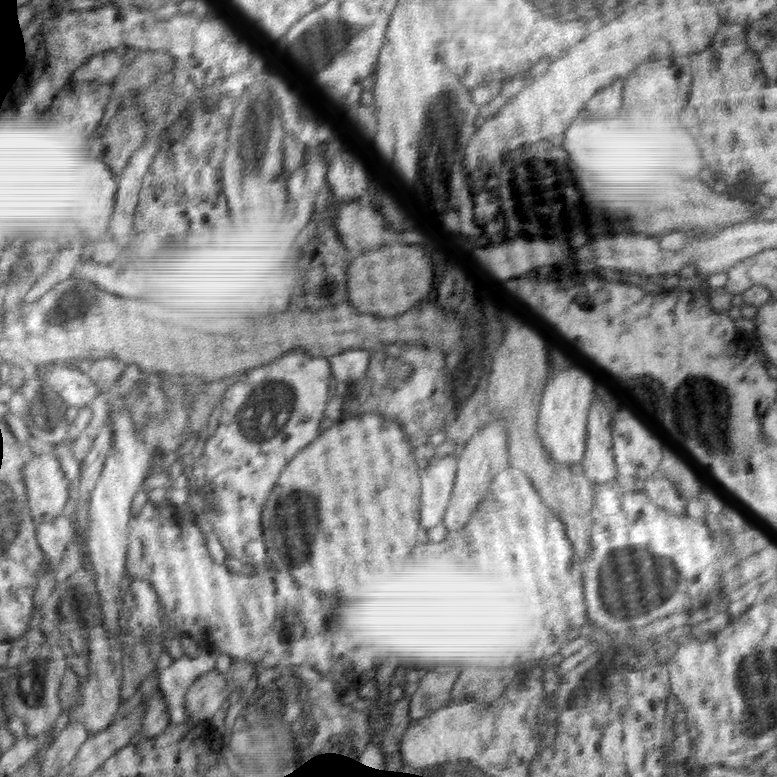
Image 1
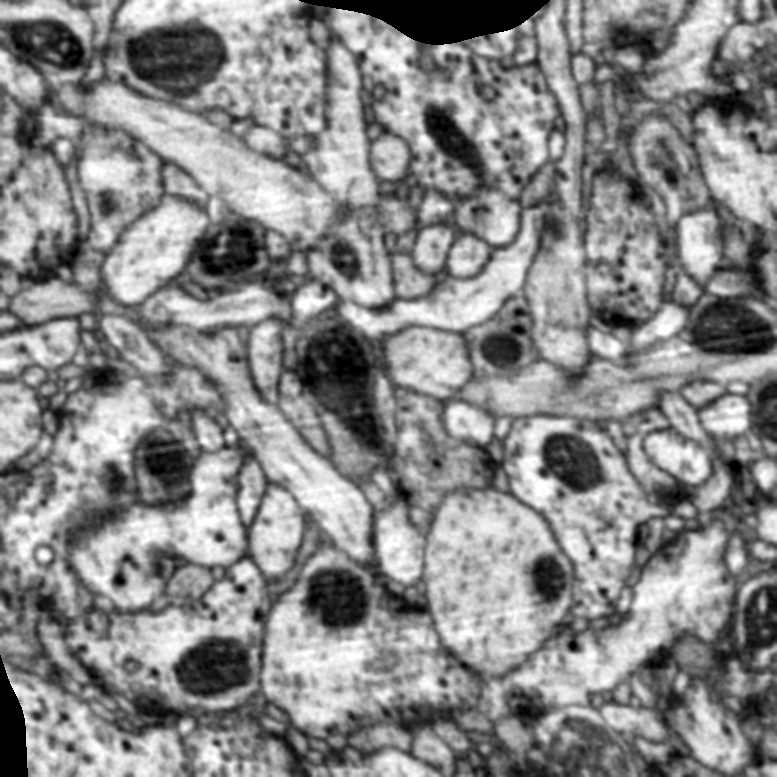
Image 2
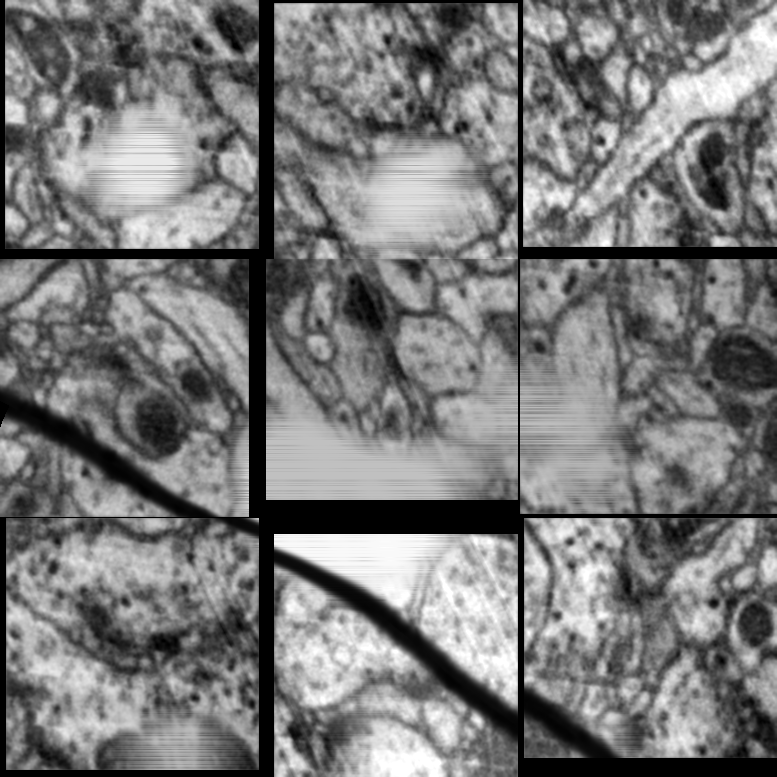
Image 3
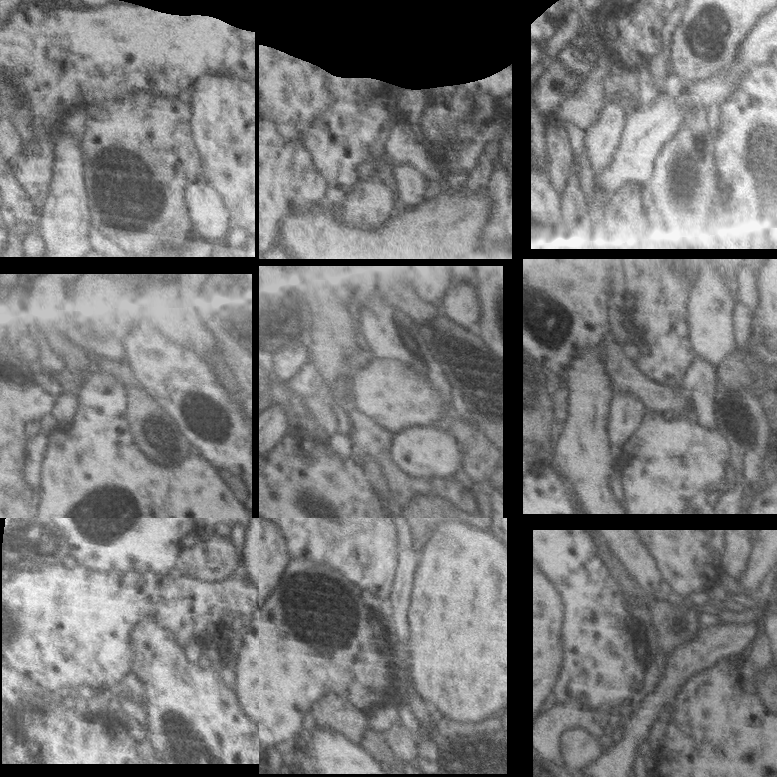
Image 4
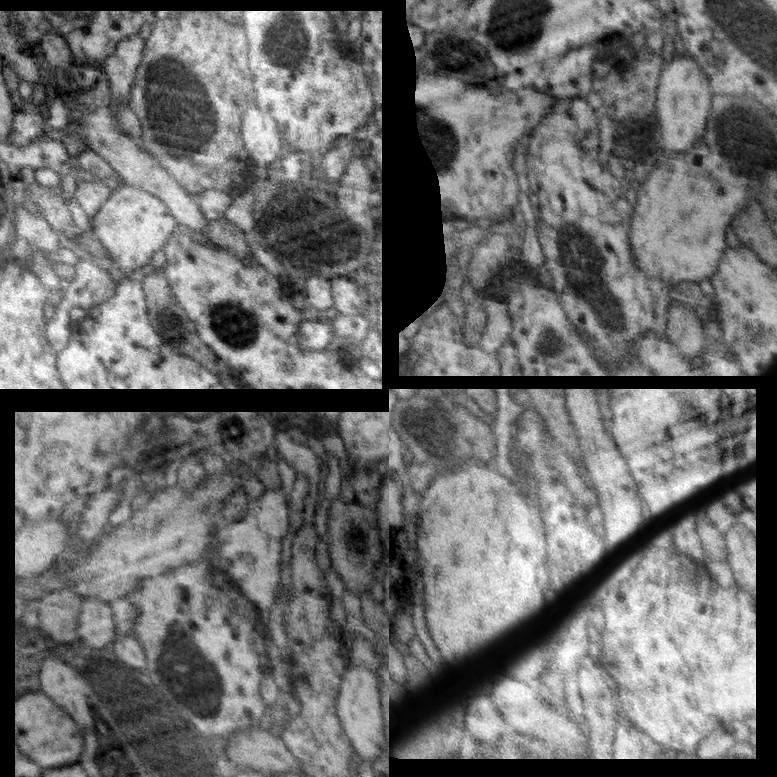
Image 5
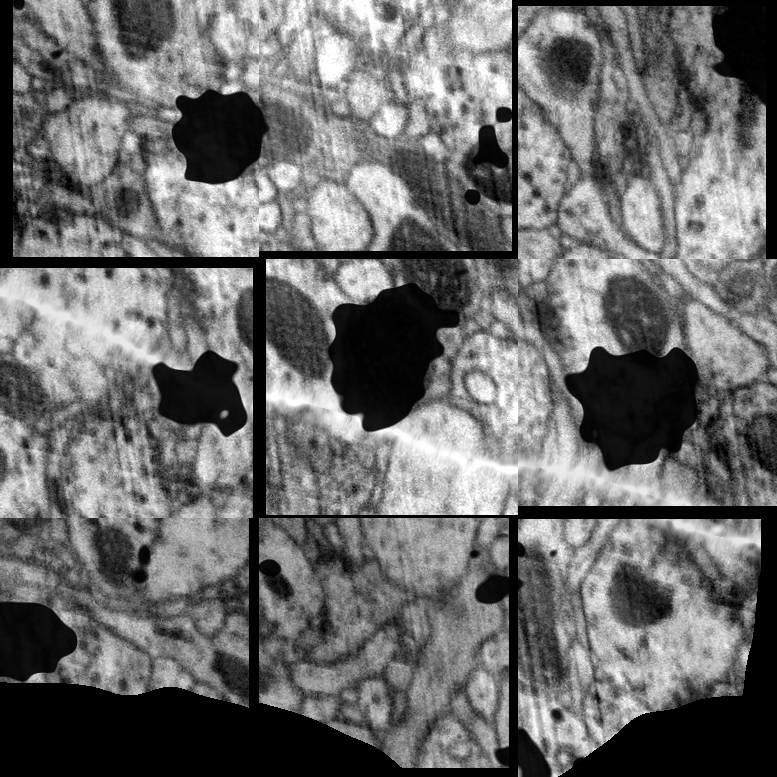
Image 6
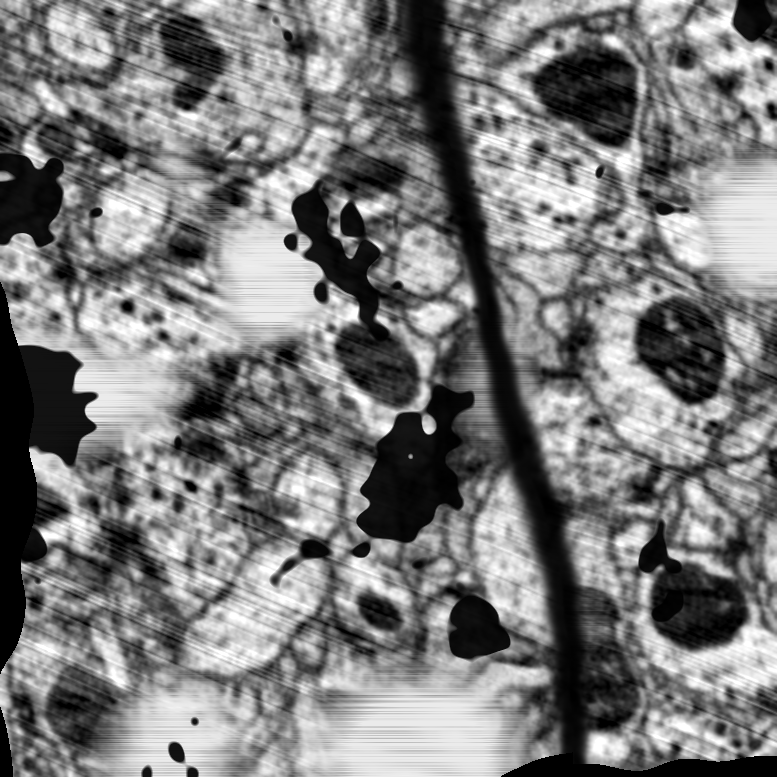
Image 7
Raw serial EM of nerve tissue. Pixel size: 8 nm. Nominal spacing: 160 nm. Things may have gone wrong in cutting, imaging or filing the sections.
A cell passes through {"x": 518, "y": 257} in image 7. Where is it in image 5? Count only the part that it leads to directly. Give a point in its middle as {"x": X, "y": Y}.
{"x": 259, "y": 750}

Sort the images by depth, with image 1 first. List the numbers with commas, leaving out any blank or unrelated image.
1, 2, 3, 4, 5, 6, 7

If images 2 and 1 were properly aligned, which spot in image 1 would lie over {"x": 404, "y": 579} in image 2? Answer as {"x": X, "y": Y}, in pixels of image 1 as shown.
{"x": 441, "y": 511}

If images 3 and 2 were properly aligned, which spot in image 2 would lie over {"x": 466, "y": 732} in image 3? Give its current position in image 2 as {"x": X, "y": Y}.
{"x": 458, "y": 748}

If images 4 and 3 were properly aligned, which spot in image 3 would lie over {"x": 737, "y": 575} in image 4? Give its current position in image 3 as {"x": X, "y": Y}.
{"x": 729, "y": 528}

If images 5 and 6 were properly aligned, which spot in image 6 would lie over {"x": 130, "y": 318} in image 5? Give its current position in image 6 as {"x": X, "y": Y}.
{"x": 93, "y": 214}

